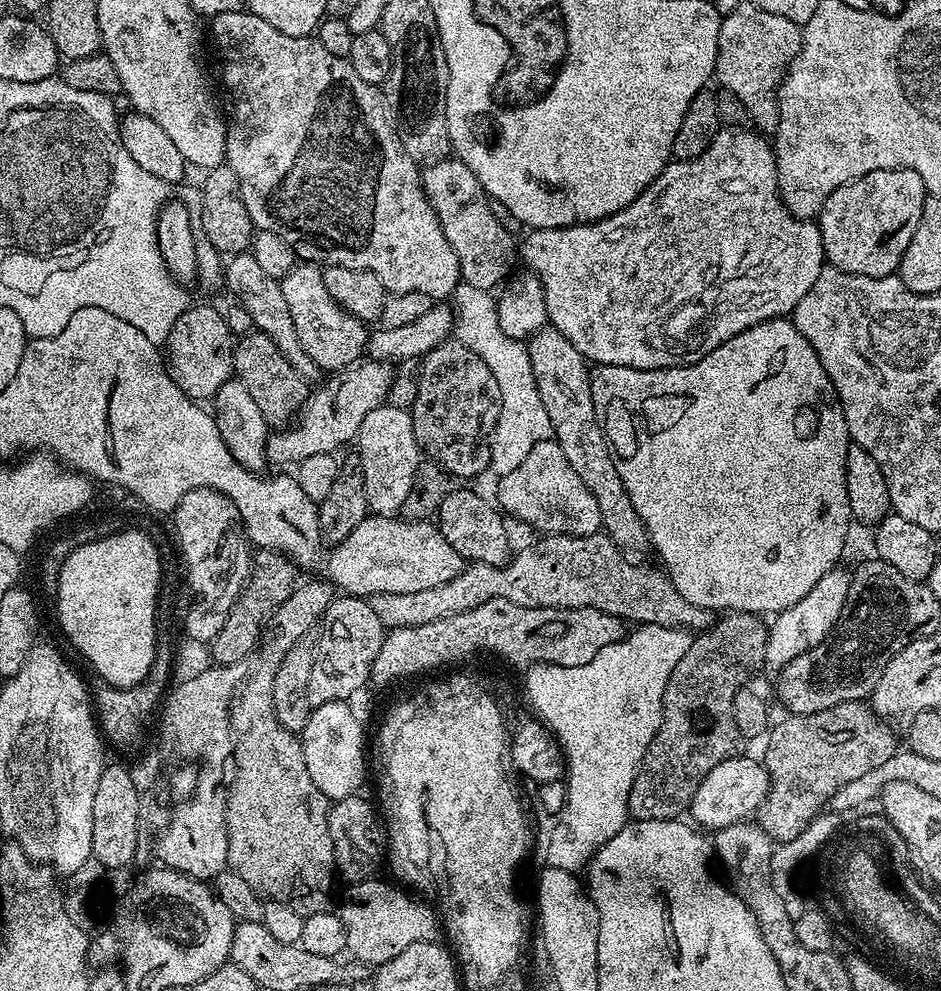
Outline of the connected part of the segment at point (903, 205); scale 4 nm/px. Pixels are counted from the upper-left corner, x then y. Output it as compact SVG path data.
M909 168L874 170L834 190L818 217L825 261L859 276L893 275L914 238L914 230L918 230L925 199L922 178Z

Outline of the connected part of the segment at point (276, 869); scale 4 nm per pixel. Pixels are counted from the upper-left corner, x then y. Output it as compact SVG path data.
M327 579L308 580L297 583L296 589L292 592L290 598L286 598L286 602L282 602L282 606L278 606L278 610L274 610L274 614L266 622L266 643L264 648L264 661L260 664L260 669L253 674L252 677L243 681L242 687L237 691L232 701L232 711L230 719L232 721L232 759L231 763L236 764L236 777L232 780L232 793L227 793L226 807L224 809L224 817L226 818L226 830L228 831L228 868L238 874L238 878L252 887L252 889L260 893L265 901L273 900L274 902L286 902L286 906L291 906L293 910L298 910L298 914L304 917L310 914L318 914L319 912L327 912L333 907L332 905L332 876L337 875L336 859L334 858L334 846L330 842L330 830L328 829L328 810L330 801L328 797L322 794L322 790L318 790L318 786L314 786L314 782L310 778L310 770L306 770L306 758L302 754L302 746L300 745L300 737L295 732L286 730L286 726L282 726L282 722L278 722L278 718L274 714L274 678L276 677L276 665L282 662L282 658L286 654L286 650L290 650L290 646L294 646L294 642L298 642L298 638L302 638L302 634L313 631L323 621L324 611L328 609L329 604L334 599L334 588Z

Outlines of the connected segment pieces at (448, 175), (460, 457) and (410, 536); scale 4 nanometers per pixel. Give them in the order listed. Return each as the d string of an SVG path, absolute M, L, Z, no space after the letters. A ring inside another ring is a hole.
M455 158L436 160L423 169L424 193L442 226L442 234L446 234L446 242L454 246L454 254L458 254L461 281L475 288L495 289L503 285L513 275L512 263L518 260L518 240L515 235L502 228L501 222L494 218L490 210L490 197L484 187L474 178L474 170Z
M449 338L430 350L419 361L420 377L418 378L418 398L414 398L410 413L413 432L429 461L435 462L448 473L449 477L476 476L479 472L488 472L492 463L492 435L494 426L498 426L500 413L500 391L498 382L486 362L474 350L455 338Z
M370 514L362 522L358 522L356 529L351 532L341 544L335 545L325 562L324 568L327 579L341 593L371 598L378 594L414 594L414 590L430 590L430 586L442 586L442 582L450 582L466 567L463 556L442 538L439 527L432 522L406 520L399 515Z

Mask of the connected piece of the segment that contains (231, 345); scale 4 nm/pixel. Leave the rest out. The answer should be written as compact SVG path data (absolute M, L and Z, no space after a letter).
M191 305L171 327L164 345L166 367L171 380L183 393L197 402L213 399L235 373L235 339L223 316L212 306Z

